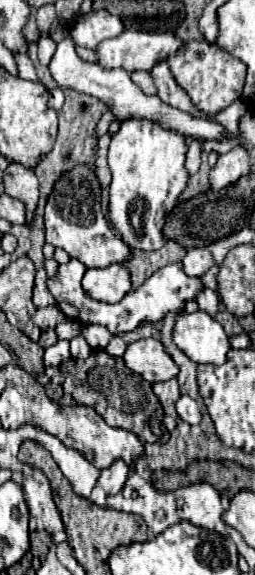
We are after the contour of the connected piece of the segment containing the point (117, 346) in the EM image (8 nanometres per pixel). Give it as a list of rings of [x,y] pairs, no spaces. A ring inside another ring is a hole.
[[[112,336],[112,340],[108,342],[108,346],[106,346],[104,350],[106,350],[106,352],[110,352],[110,356],[122,356],[122,354],[124,354],[124,350],[126,350],[126,344],[124,344],[124,340],[122,340],[122,338]]]

